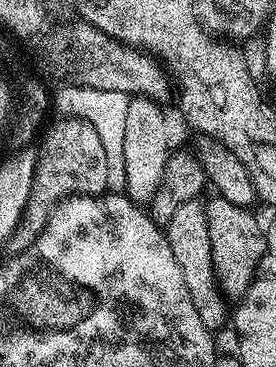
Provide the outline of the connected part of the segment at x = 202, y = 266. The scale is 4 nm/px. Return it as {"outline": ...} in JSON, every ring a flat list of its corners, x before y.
{"outline":[[201,198,188,201,188,205,180,205,170,223,165,224,166,240,172,245,172,251,184,273,188,285,188,293,192,297,192,305,196,305,196,313,200,313,200,321,212,333,218,333,222,326,227,326,232,311,226,308,227,296,220,286,220,280,214,262,212,241,208,217,206,216,206,203]]}

